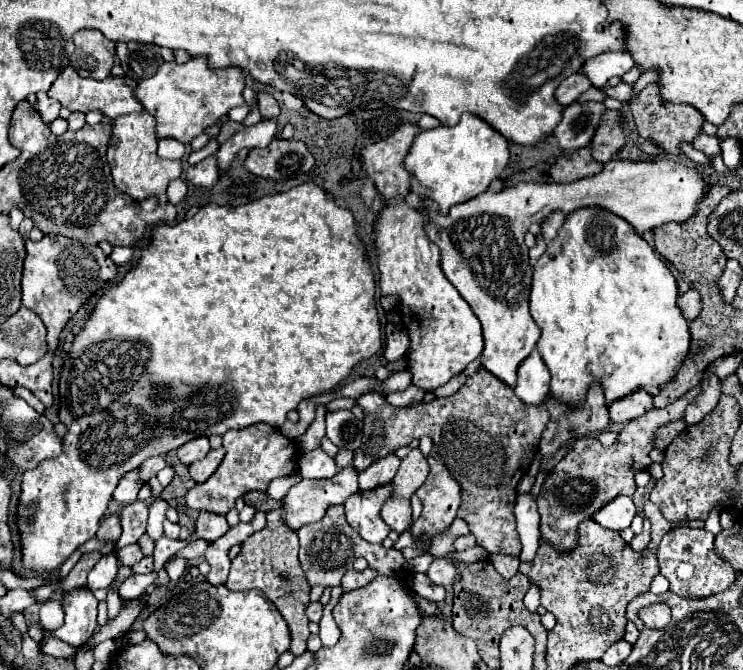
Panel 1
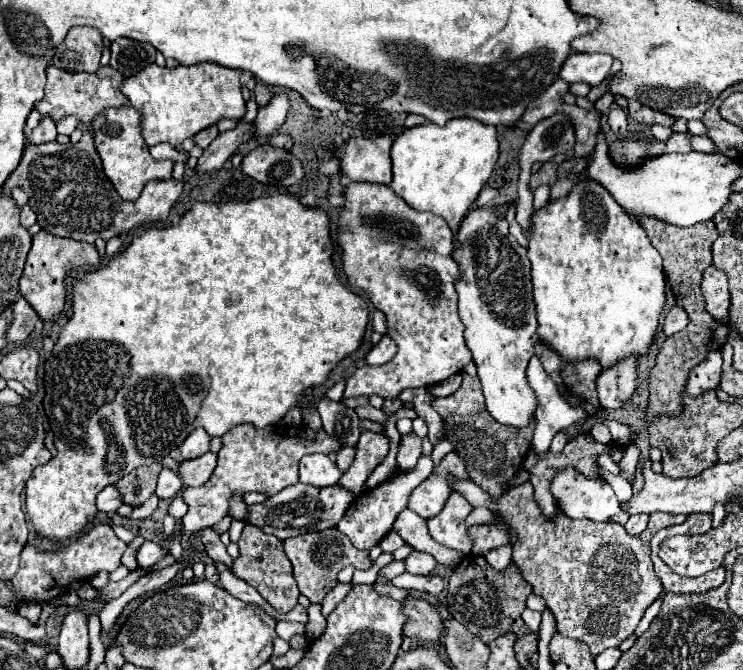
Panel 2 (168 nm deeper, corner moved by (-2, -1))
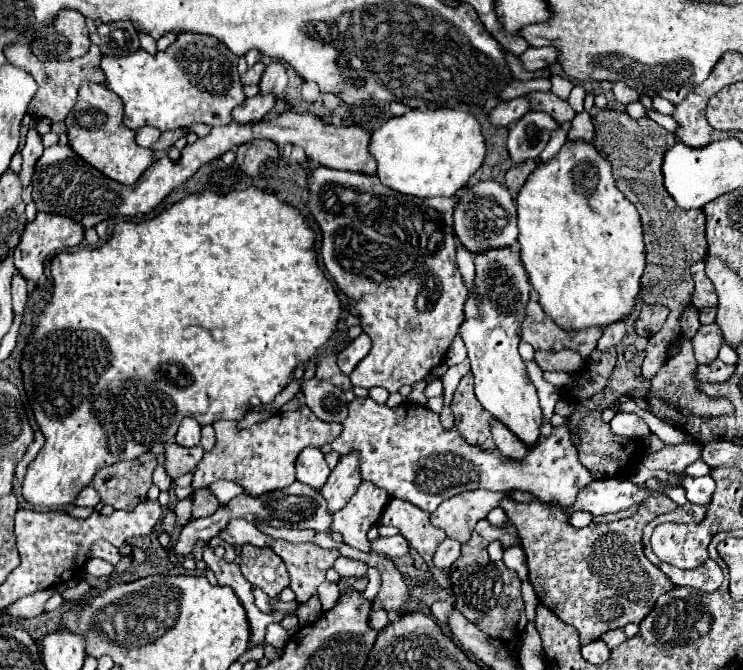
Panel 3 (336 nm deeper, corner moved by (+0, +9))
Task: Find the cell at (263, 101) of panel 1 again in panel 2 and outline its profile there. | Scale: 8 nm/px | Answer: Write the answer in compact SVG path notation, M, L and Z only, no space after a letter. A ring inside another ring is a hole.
M258 82L258 84L256 84L256 88L254 88L254 100L256 100L256 104L258 104L258 106L268 104L270 96L272 96L272 90L270 90L266 84Z

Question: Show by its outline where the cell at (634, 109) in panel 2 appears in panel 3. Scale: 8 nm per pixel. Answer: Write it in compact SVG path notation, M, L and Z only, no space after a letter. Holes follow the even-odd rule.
M614 82L614 96L616 96L616 100L618 102L622 102L624 106L626 104L632 104L632 102L638 102L640 100L640 94L636 92L636 90L632 90L632 88L628 88L624 82Z

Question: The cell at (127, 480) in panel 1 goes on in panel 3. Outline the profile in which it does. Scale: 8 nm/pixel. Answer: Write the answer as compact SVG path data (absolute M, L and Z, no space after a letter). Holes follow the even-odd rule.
M88 486L88 488L84 488L80 494L78 494L78 498L76 498L76 506L96 506L100 502L100 496L96 494L96 490L92 488L92 486Z

